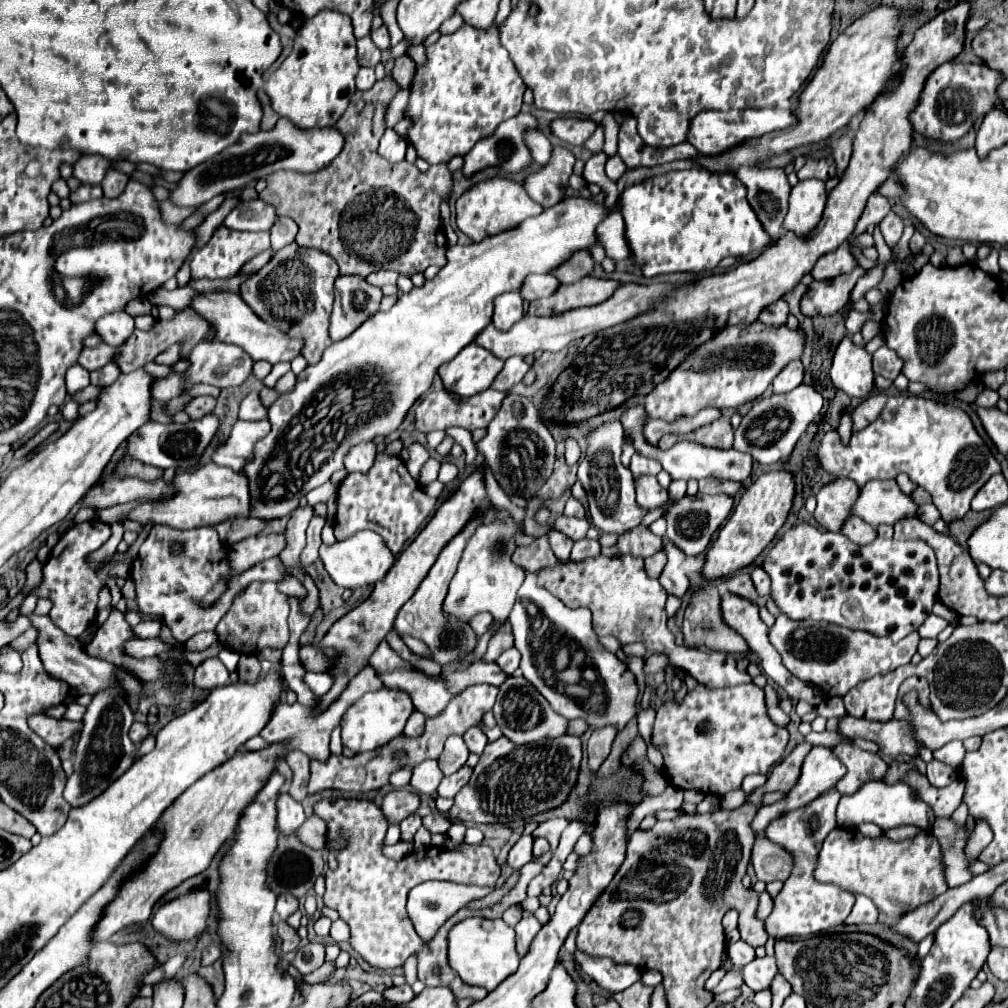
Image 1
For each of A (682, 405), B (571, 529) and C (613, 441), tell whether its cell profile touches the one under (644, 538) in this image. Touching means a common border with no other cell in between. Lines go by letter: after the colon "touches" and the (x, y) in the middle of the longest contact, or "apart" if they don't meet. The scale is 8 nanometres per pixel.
A: apart
B: apart
C: touches (631, 529)

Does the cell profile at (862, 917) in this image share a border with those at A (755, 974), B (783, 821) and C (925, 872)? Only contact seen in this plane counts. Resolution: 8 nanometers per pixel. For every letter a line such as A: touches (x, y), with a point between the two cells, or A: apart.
A: apart
B: touches (852, 907)
C: touches (872, 901)

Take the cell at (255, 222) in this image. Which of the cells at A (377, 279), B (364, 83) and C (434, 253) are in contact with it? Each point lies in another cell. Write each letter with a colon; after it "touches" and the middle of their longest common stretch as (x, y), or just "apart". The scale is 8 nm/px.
A: apart
B: apart
C: touches (268, 205)

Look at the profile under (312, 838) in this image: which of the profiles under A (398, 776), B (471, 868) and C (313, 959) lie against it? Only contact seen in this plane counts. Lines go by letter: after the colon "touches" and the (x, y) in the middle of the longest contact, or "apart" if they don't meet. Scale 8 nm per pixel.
A: apart
B: touches (326, 825)
C: apart

